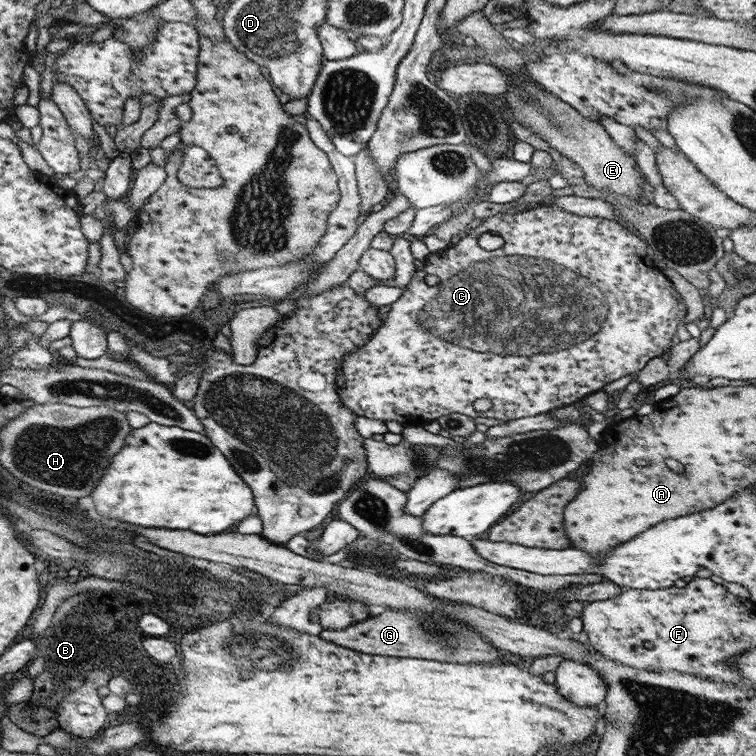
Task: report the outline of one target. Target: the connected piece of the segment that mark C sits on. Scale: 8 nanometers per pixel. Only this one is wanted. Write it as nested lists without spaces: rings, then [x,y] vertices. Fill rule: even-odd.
[[[542,205],[540,208],[512,214],[500,212],[484,219],[478,227],[471,228],[468,234],[463,234],[458,243],[445,245],[440,251],[431,252],[424,260],[424,268],[415,273],[412,283],[403,290],[402,297],[390,306],[386,320],[382,321],[382,325],[377,328],[368,343],[342,357],[337,386],[340,403],[356,417],[363,416],[384,422],[392,420],[402,422],[406,427],[423,427],[440,416],[453,413],[461,413],[474,419],[486,417],[506,422],[538,416],[569,405],[574,406],[587,395],[603,390],[604,386],[613,380],[639,373],[647,362],[661,357],[664,350],[672,346],[677,328],[687,315],[680,293],[647,255],[648,247],[638,234],[630,232],[617,218],[576,216],[558,206]],[[484,232],[502,236],[504,245],[493,251],[480,247],[478,238]],[[480,398],[488,398],[492,403],[492,408],[487,412],[476,412],[474,409],[474,402]]]

